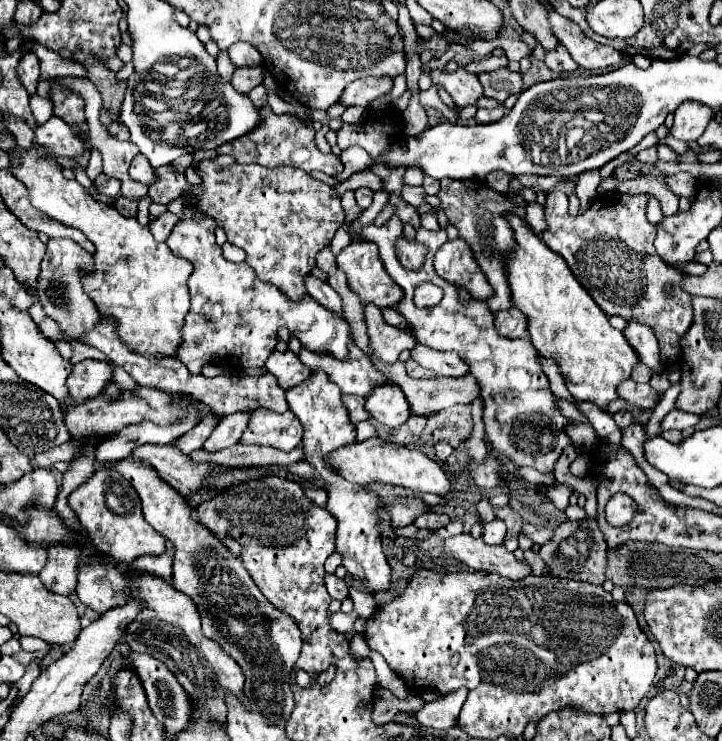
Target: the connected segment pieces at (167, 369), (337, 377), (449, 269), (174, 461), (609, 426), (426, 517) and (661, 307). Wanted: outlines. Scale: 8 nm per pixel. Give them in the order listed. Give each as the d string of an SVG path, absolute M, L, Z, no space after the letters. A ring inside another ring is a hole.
M100 319L100 325L90 331L84 339L86 345L96 347L100 351L104 351L116 365L120 365L124 371L130 373L130 377L144 387L156 387L168 393L182 393L182 395L192 395L192 399L206 403L214 413L218 415L230 415L230 413L238 413L238 411L254 411L258 407L270 409L274 413L284 413L288 411L288 401L284 395L284 389L280 389L280 385L276 383L276 379L272 379L272 375L264 373L260 377L236 377L230 373L218 375L214 379L208 379L204 375L192 375L176 357L164 357L160 361L152 361L144 355L132 353L116 335L116 325L108 323L108 319Z
M352 343L348 347L348 359L332 359L332 355L322 355L308 351L306 347L298 353L300 361L310 369L324 369L328 379L340 387L344 395L370 395L370 391L388 379L374 369L370 359Z
M464 239L446 241L434 257L434 269L444 281L466 289L472 299L486 301L492 297L492 287L472 259L472 251Z
M142 445L132 451L132 457L150 463L166 483L186 497L200 491L214 471L212 463L194 463L190 455L176 451L174 445Z
M588 401L578 403L578 409L592 421L592 427L600 435L600 439L610 443L620 443L620 429L616 427L612 415L608 415L606 411L600 411L594 403L588 403Z
M422 513L412 525L416 525L418 529L432 529L432 531L436 531L436 529L440 529L440 527L444 527L448 523L450 523L450 519L444 513Z
M554 189L546 197L548 231L542 241L564 257L574 277L592 295L600 309L608 315L620 315L626 321L638 321L656 333L664 367L676 363L680 355L680 337L692 325L690 295L680 289L684 275L666 265L656 249L656 227L646 219L648 195L611 194L605 199L592 200L586 213L578 215L578 223L568 215L566 193ZM670 285L670 291L664 287Z

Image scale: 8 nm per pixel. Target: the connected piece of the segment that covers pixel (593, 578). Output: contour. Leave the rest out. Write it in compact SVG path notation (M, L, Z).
M584 517L582 521L560 523L554 531L554 537L540 547L540 557L546 561L546 565L550 567L550 573L556 577L602 585L604 571L606 571L606 551L608 551L608 545L604 541L602 531L598 529L596 519Z

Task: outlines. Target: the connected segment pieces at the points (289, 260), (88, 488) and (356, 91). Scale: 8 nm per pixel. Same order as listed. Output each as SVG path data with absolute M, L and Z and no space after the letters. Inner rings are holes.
M200 161L198 175L202 177L202 193L192 193L192 185L186 181L184 173L176 173L170 165L156 169L156 181L148 185L150 199L154 203L168 205L176 199L182 199L192 209L196 209L204 217L212 217L218 227L224 229L228 243L242 247L246 251L246 263L256 271L262 281L276 285L290 301L300 301L306 295L304 279L316 267L316 255L330 245L336 231L344 225L344 211L340 205L340 195L328 183L312 179L308 173L298 171L296 167L280 167L280 169L266 169L258 165L230 165L220 167L216 161ZM194 197L196 201L186 201Z
M108 467L102 471L98 469L92 475L92 479L88 479L88 483L80 485L76 491L68 495L68 505L76 513L82 529L88 531L88 535L92 537L94 547L110 555L114 561L132 563L142 555L160 555L164 551L166 539L160 533L156 533L152 527L148 527L148 523L144 523L140 497L136 495L134 487L126 479L122 479L114 469L108 469ZM108 493L114 493L118 499L126 497L126 507L120 509L120 515L106 505Z
M368 77L358 79L346 87L342 93L340 103L344 105L362 105L366 107L370 101L374 101L380 95L386 95L392 91L392 77Z

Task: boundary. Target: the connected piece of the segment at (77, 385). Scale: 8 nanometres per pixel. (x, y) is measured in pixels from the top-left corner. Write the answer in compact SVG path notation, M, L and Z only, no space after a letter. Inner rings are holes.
M84 359L76 365L72 365L72 373L68 375L66 387L68 387L68 399L60 403L60 411L66 415L68 405L84 403L106 387L106 383L112 379L112 365L104 361Z

